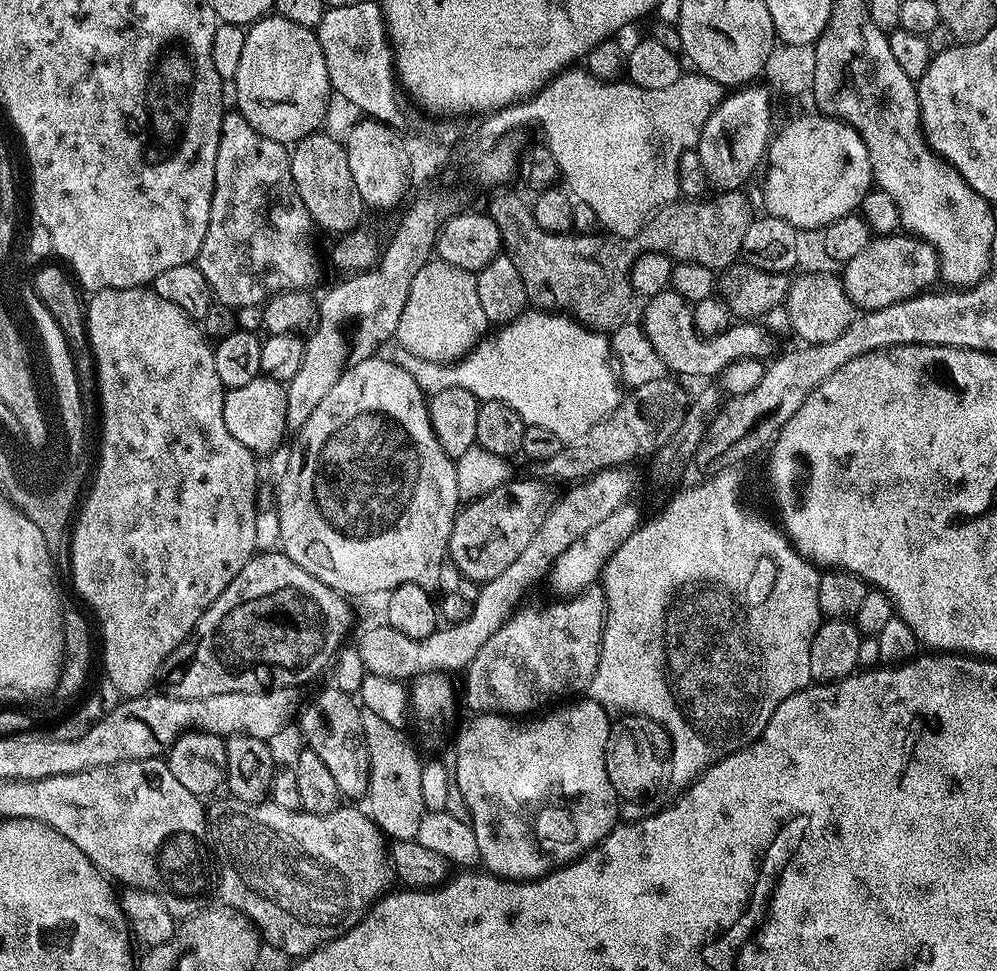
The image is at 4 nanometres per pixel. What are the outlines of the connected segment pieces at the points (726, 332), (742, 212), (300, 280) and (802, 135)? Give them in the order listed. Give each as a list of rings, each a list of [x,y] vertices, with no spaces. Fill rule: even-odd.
[[[665,290],[647,297],[642,327],[650,340],[650,346],[658,350],[665,369],[669,373],[682,372],[686,376],[717,377],[734,360],[767,357],[767,337],[756,322],[736,322],[721,330],[717,336],[697,336],[692,327],[692,313],[685,299],[678,293]]]
[[[724,190],[713,200],[704,200],[697,206],[696,212],[668,212],[672,210],[661,210],[652,213],[645,220],[644,224],[635,234],[634,243],[640,252],[657,252],[663,256],[668,256],[673,262],[692,263],[704,266],[713,270],[723,270],[734,263],[737,263],[740,256],[740,246],[742,244],[742,234],[746,234],[746,226],[754,219],[752,204],[748,201],[748,196],[744,190]]]
[[[239,110],[225,111],[220,122],[220,141],[218,142],[218,158],[216,159],[216,189],[212,195],[212,217],[208,223],[206,238],[202,242],[200,255],[194,261],[196,267],[202,270],[202,274],[206,278],[208,285],[211,286],[213,297],[221,304],[228,304],[232,308],[239,310],[263,305],[265,301],[273,296],[277,296],[280,292],[306,290],[306,278],[308,278],[306,256],[310,256],[310,254],[306,254],[308,252],[306,238],[314,238],[313,228],[314,223],[311,216],[308,215],[307,206],[303,204],[302,198],[293,189],[289,149],[283,144],[279,144],[262,134],[258,134],[258,130],[254,130],[249,126],[246,118]],[[296,244],[302,246],[300,252],[298,252]]]
[[[815,115],[800,116],[790,121],[777,136],[775,133],[771,137],[766,153],[766,167],[763,169],[763,211],[774,218],[782,218],[782,222],[790,222],[790,226],[797,229],[823,230],[836,220],[853,215],[872,184],[868,155],[860,136],[848,124],[843,124],[833,116]]]

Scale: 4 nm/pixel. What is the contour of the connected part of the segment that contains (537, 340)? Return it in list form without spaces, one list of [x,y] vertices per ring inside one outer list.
[[[539,310],[525,312],[514,322],[503,325],[497,332],[500,332],[497,336],[489,335],[481,339],[464,359],[450,365],[422,360],[392,342],[383,344],[378,356],[379,359],[392,360],[402,366],[402,370],[406,370],[410,378],[414,378],[414,382],[425,394],[441,392],[447,388],[465,388],[479,401],[506,402],[523,418],[525,425],[546,426],[557,435],[562,444],[572,444],[582,438],[592,425],[619,404],[620,386],[610,361],[610,342],[603,333],[593,332],[563,314]]]

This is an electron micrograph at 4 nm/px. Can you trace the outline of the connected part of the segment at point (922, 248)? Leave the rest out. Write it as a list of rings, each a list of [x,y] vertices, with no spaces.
[[[893,234],[890,236],[876,236],[869,239],[868,245],[850,258],[843,265],[842,287],[848,295],[848,301],[857,309],[873,312],[879,308],[890,306],[899,300],[907,300],[909,296],[917,291],[916,283],[920,280],[920,260],[930,256],[929,245],[923,240],[913,238],[908,234]]]

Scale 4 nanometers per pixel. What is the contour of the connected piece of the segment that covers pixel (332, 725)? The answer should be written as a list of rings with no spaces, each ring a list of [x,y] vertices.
[[[332,686],[322,691],[301,711],[299,720],[302,730],[309,742],[309,749],[325,762],[330,774],[337,783],[341,797],[352,799],[349,801],[365,799],[369,790],[371,762],[367,746],[366,734],[361,720],[361,707],[349,694],[338,686]]]

